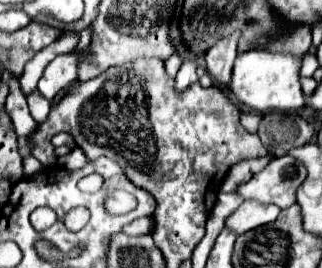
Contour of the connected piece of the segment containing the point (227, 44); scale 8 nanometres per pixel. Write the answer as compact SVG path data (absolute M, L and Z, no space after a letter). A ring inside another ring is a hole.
M233 32L231 36L221 38L221 42L217 42L215 46L211 46L205 54L205 64L207 64L207 72L217 80L217 82L229 82L231 80L231 72L233 72L233 64L237 58L237 42L239 42L241 32Z

